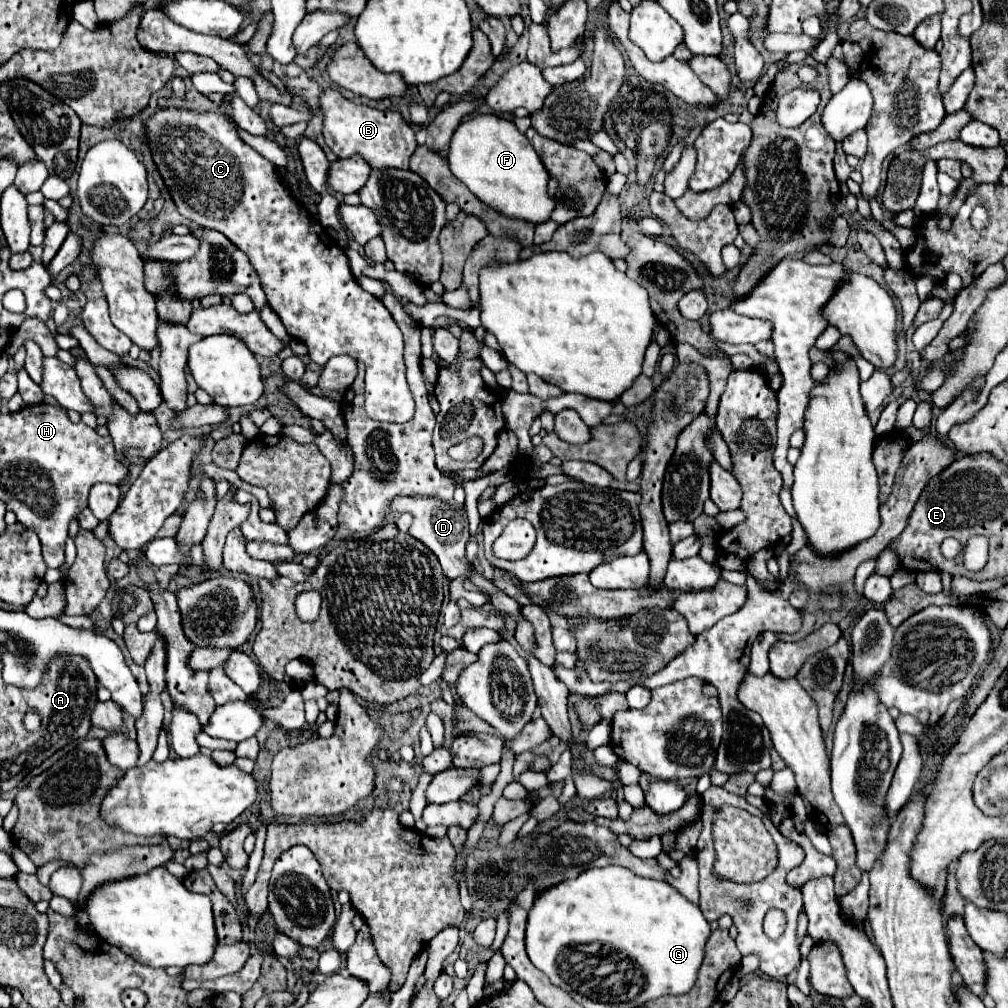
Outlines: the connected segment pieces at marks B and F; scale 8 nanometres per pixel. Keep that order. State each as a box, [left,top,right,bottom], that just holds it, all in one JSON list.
[[320,90,416,170],[448,114,554,226]]

